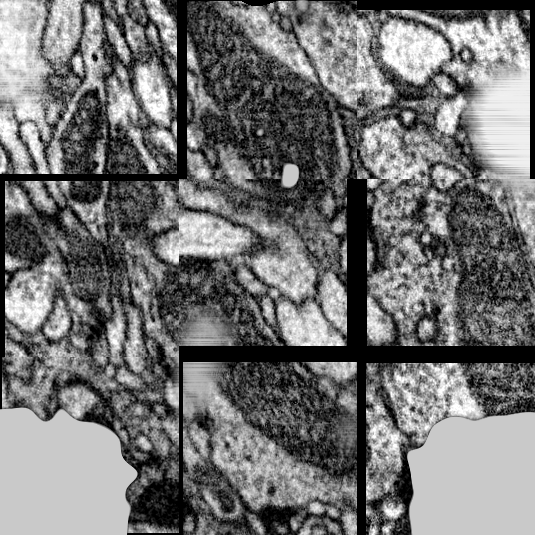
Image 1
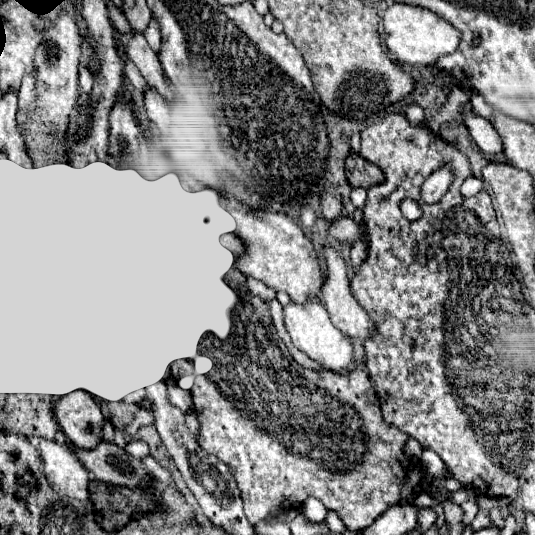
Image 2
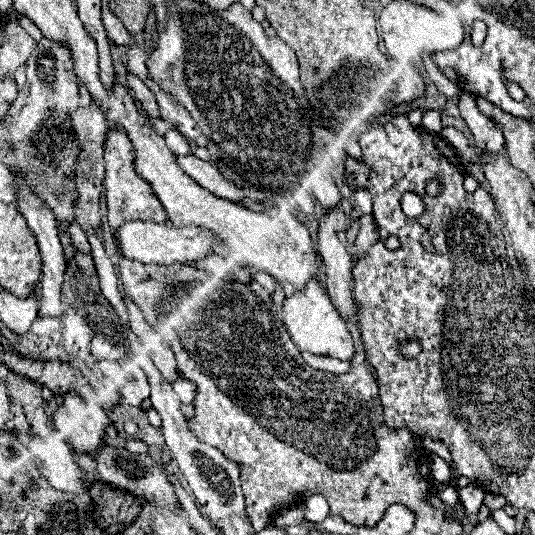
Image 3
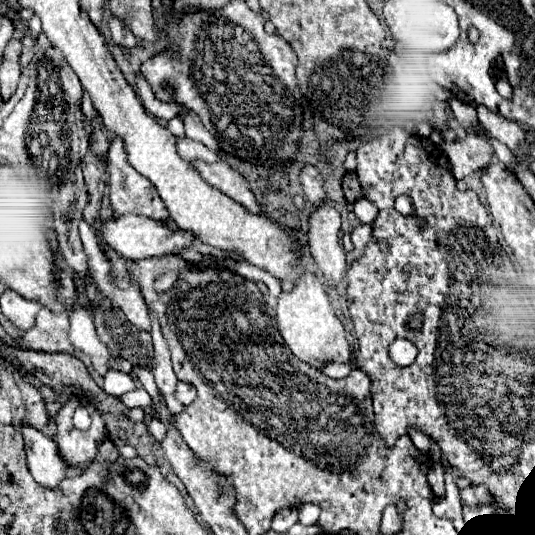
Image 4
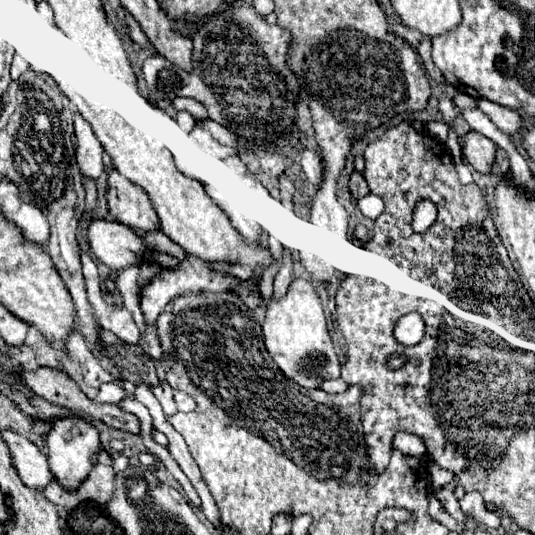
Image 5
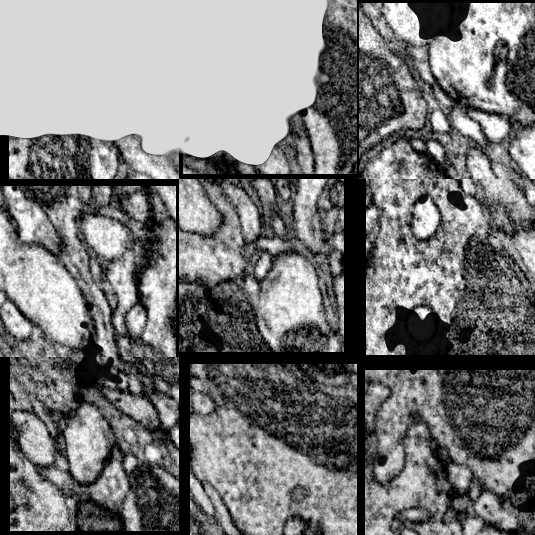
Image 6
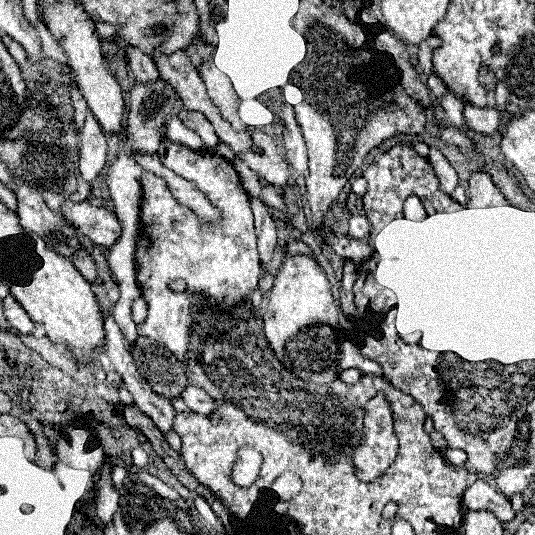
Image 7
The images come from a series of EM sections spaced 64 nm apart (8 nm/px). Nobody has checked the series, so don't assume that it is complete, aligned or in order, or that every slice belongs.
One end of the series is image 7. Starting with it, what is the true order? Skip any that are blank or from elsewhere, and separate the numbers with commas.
7, 6, 5, 4, 3, 2, 1

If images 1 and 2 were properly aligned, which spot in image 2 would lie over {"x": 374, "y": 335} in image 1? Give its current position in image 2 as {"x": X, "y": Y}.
{"x": 364, "y": 346}

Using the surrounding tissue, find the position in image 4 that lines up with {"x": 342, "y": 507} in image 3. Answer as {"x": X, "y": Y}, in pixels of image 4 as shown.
{"x": 338, "y": 510}

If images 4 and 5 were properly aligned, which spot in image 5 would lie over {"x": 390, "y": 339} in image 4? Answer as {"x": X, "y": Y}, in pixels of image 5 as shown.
{"x": 384, "y": 349}

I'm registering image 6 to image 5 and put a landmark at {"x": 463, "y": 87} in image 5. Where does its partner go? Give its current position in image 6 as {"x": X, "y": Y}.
{"x": 460, "y": 98}

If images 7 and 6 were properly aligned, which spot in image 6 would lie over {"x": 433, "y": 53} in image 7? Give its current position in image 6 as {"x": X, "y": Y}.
{"x": 435, "y": 55}

